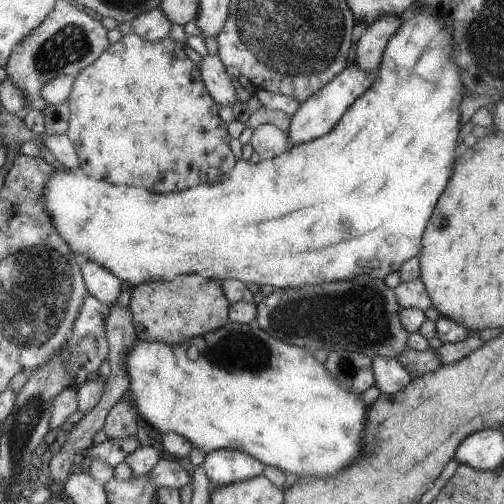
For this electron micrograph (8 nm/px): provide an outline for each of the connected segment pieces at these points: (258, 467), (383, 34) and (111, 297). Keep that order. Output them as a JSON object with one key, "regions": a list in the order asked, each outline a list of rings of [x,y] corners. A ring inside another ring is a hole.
{"regions":[[[[218,449],[206,454],[203,472],[215,488],[225,488],[227,484],[240,483],[262,475],[264,465],[249,457],[245,452]]],[[[380,16],[374,23],[367,25],[365,32],[356,42],[355,64],[366,73],[373,74],[380,63],[383,49],[389,37],[400,27],[400,16]]],[[[87,261],[82,264],[81,270],[84,273],[89,294],[112,307],[126,285],[117,276],[114,276],[113,272],[100,266],[97,262]]]]}

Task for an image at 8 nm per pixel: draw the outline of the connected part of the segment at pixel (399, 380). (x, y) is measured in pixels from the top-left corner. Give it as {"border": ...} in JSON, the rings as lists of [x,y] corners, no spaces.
{"border":[[[373,357],[374,385],[383,394],[400,391],[411,382],[411,374],[394,357]]]}

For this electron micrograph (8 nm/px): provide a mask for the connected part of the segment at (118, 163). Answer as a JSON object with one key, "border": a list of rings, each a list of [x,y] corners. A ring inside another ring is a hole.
{"border":[[[127,34],[117,43],[111,44],[104,55],[99,56],[81,75],[76,78],[73,93],[68,99],[71,108],[71,119],[67,136],[75,144],[75,149],[80,160],[80,168],[85,175],[93,177],[95,180],[109,180],[111,184],[127,184],[127,186],[139,186],[149,192],[173,193],[183,191],[190,187],[195,187],[201,182],[212,183],[219,179],[221,175],[226,175],[227,170],[232,170],[235,166],[235,158],[229,150],[229,134],[225,130],[225,124],[217,116],[217,104],[213,102],[211,96],[207,96],[205,86],[201,82],[201,74],[197,66],[185,56],[183,42],[175,42],[168,36],[156,42],[148,42],[137,36],[137,34]]]}

